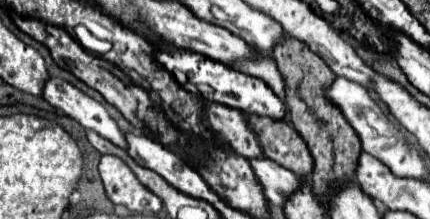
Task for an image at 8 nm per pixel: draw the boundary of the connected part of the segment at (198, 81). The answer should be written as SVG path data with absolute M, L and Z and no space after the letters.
M156 49L156 61L160 63L160 67L170 71L170 75L174 75L174 79L186 91L190 91L206 101L222 103L222 105L238 109L246 115L264 115L264 117L272 117L272 119L284 119L286 105L274 95L274 91L262 79L238 73L232 67L218 63L214 59L208 59L208 57L194 53L194 51L180 51L180 49L160 51L160 49Z

